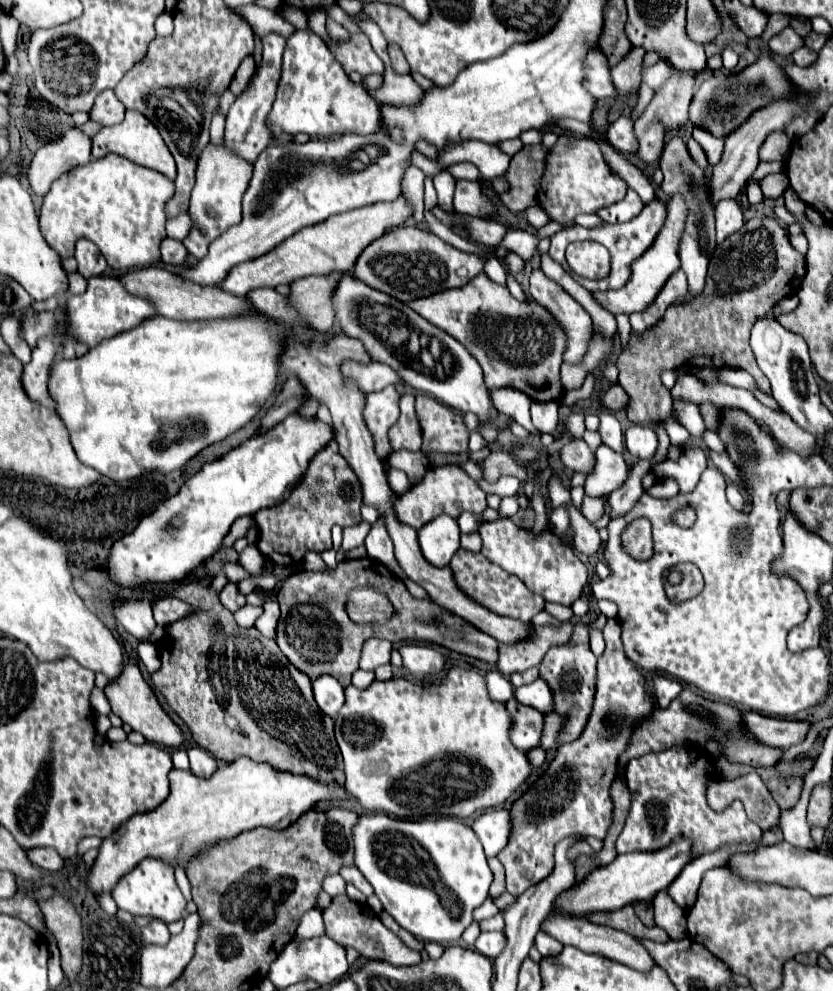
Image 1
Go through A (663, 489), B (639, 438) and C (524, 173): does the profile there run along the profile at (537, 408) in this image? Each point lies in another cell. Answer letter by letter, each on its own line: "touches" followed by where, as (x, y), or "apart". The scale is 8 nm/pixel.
A: apart
B: apart
C: apart

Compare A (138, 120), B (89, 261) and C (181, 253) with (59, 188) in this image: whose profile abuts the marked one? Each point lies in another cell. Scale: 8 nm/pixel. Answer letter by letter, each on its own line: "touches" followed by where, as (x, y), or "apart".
A: touches (136, 163)
B: touches (95, 246)
C: touches (160, 250)

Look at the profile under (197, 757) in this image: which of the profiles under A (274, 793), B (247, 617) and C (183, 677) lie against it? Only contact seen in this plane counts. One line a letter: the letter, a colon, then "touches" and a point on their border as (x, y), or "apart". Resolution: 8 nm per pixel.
A: touches (206, 776)
B: apart
C: touches (209, 752)

